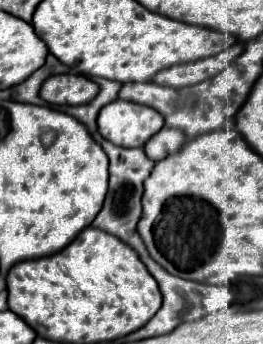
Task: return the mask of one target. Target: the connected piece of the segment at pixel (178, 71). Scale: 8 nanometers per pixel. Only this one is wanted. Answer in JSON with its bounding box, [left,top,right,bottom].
[152,42,244,88]

